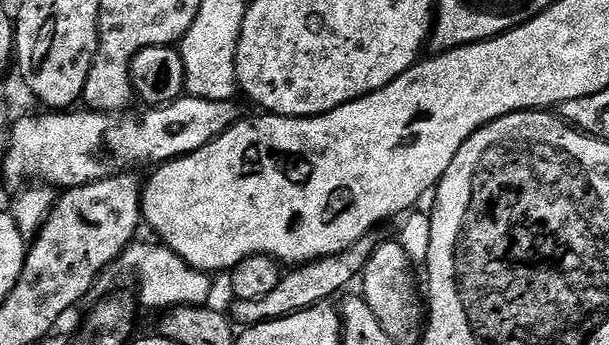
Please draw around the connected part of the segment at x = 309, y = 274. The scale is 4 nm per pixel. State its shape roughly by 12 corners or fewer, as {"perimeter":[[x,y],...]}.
{"perimeter":[[369,234],[337,256],[285,271],[266,298],[236,300],[240,326],[339,297],[368,265]]}

